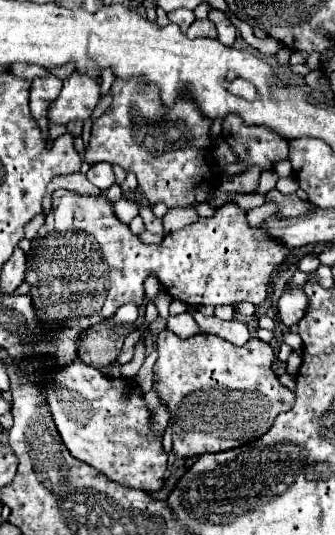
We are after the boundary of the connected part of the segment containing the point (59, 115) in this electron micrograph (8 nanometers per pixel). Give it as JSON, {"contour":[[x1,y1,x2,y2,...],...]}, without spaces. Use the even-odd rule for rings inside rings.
{"contour":[[74,71,68,79,64,79,60,97,48,109,48,119,50,119,50,123,56,123,56,125,66,125,66,123,78,121,78,119,86,121,92,115,92,111,96,109,98,101,100,101,100,79,92,79,90,75,80,75]]}

